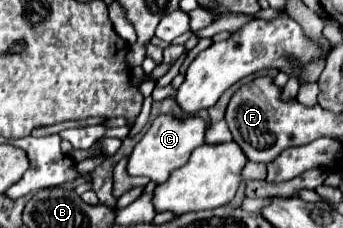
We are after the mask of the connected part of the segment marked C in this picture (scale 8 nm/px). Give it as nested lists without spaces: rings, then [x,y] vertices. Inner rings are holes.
[[[164,113],[164,115],[156,117],[150,123],[148,131],[142,135],[142,139],[136,143],[136,147],[130,155],[130,161],[128,161],[128,173],[130,175],[144,175],[150,181],[164,183],[176,167],[182,167],[188,161],[190,153],[196,147],[204,145],[204,131],[206,131],[206,121],[198,115],[178,119],[172,113]]]

